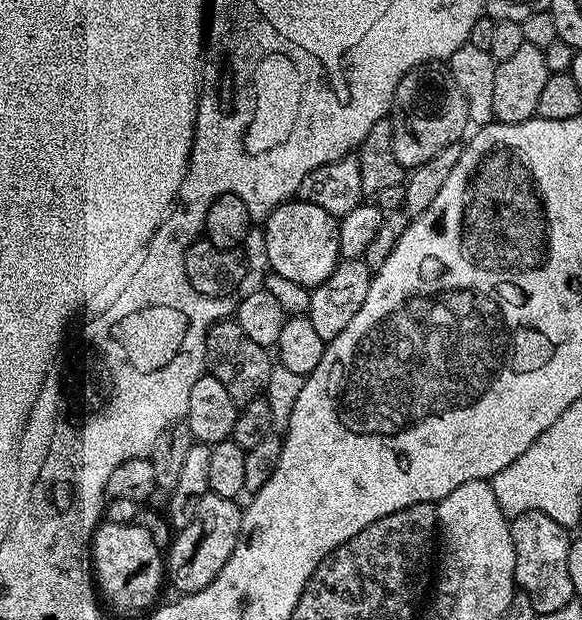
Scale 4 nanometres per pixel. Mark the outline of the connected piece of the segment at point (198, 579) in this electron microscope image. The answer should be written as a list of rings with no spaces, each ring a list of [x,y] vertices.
[[[208,492],[197,504],[193,520],[174,536],[175,543],[165,554],[165,574],[169,582],[176,586],[180,595],[192,594],[205,588],[225,568],[233,548],[239,543],[243,510],[234,498],[217,496]]]

